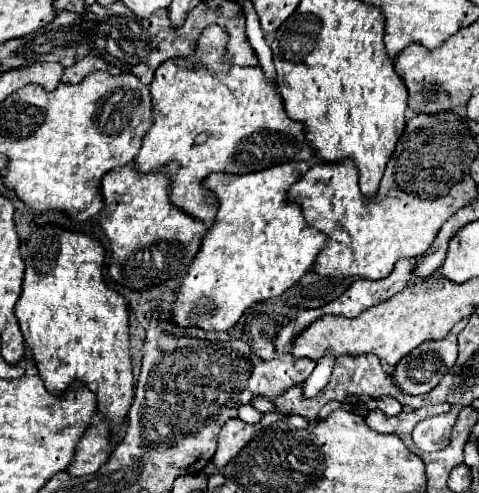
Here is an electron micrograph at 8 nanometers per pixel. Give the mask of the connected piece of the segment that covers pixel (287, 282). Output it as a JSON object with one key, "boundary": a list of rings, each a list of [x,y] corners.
{"boundary":[[[290,162],[290,164],[278,164],[252,174],[236,176],[236,174],[216,172],[206,178],[204,186],[218,196],[220,208],[218,208],[214,226],[204,236],[200,252],[192,260],[192,266],[188,268],[188,274],[184,276],[180,284],[178,300],[172,308],[172,320],[176,324],[200,326],[206,332],[228,330],[240,320],[244,310],[248,310],[254,302],[280,296],[284,290],[296,284],[312,268],[316,256],[326,244],[326,236],[324,232],[320,234],[318,230],[310,228],[298,204],[288,202],[288,188],[306,172],[308,172],[306,162],[298,162],[298,164]]]}

